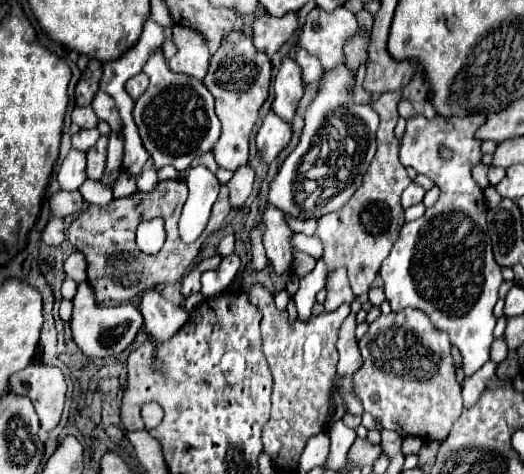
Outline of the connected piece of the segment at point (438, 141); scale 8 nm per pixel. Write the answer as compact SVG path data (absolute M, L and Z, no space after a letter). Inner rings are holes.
M423 114L407 118L407 130L401 146L401 162L413 166L419 174L429 176L435 186L441 190L439 200L435 206L427 208L427 212L401 228L399 238L395 246L391 248L389 256L381 264L381 278L385 282L385 298L391 302L393 310L403 308L417 308L427 314L427 318L437 326L437 330L449 334L451 346L459 348L461 352L461 368L457 368L459 380L467 380L473 376L487 360L489 350L493 344L493 328L495 328L495 314L493 306L497 302L497 290L503 284L501 268L493 260L493 246L487 232L485 214L487 208L483 204L483 190L477 186L477 182L471 176L471 168L477 166L483 158L481 152L481 140L475 138L477 128L485 122L485 114L471 114L471 116L435 116L433 120L427 120ZM439 146L447 146L453 150L453 156L449 160L439 158Z

